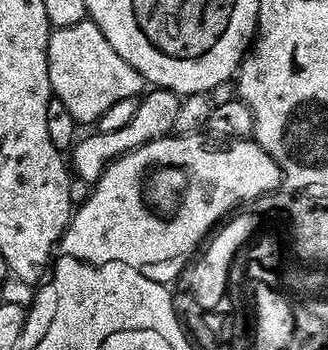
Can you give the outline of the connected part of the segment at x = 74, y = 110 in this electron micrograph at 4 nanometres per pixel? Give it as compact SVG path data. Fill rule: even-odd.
M87 18L76 26L54 28L48 42L48 78L53 99L68 106L68 114L79 125L93 125L113 104L123 98L141 97L144 92L142 76L104 38L94 21Z

